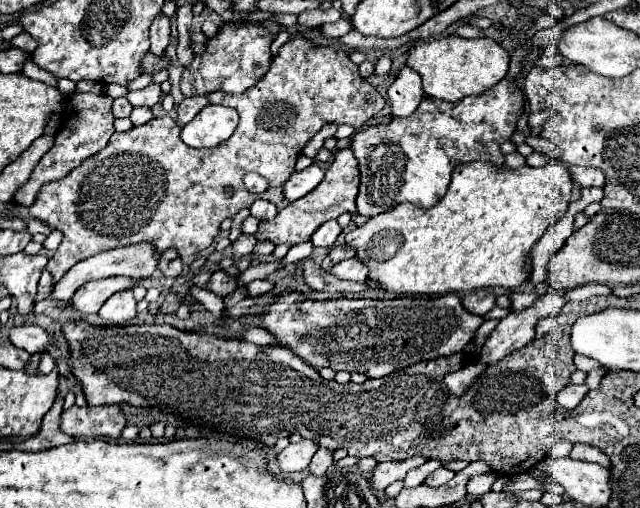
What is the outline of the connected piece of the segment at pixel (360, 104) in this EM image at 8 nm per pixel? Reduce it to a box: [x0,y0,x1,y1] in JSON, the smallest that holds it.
[28,34,386,286]

